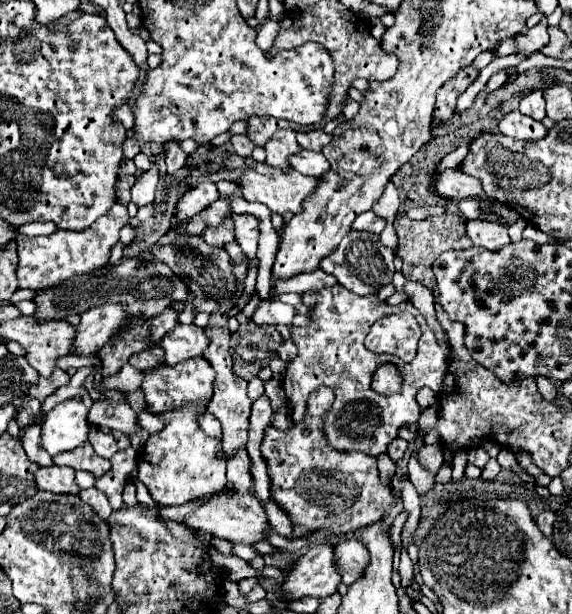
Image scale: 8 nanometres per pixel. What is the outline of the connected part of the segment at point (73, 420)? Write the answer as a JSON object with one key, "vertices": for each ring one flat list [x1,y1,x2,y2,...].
{"vertices":[[67,399,41,423,41,443,49,455,71,451,87,441,87,407,81,401]]}

